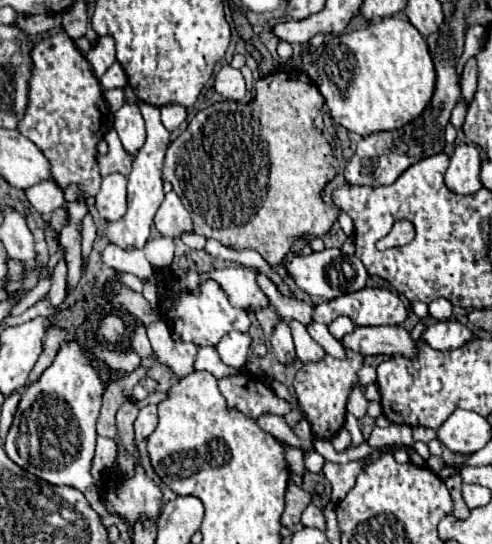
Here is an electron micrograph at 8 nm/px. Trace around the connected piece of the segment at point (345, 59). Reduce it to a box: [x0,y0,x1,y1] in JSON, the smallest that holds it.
[318,16,436,136]

